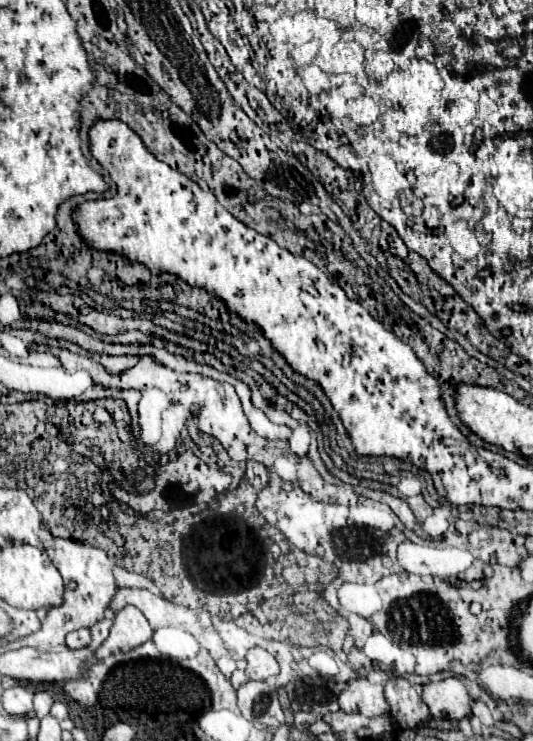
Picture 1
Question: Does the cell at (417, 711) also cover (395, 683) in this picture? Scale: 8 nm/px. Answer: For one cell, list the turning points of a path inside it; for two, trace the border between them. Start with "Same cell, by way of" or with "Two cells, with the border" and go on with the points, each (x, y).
Same cell, by way of (403, 695)

